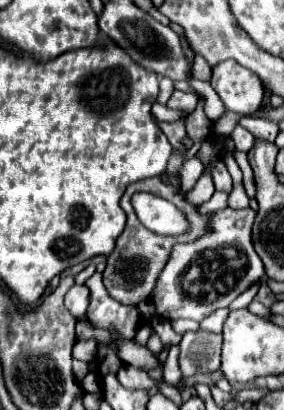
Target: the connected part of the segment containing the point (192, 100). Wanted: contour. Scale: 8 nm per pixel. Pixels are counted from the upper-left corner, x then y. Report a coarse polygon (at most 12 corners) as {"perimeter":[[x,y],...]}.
{"perimeter":[[174,90],[168,108],[192,112],[198,96],[194,92]]}

